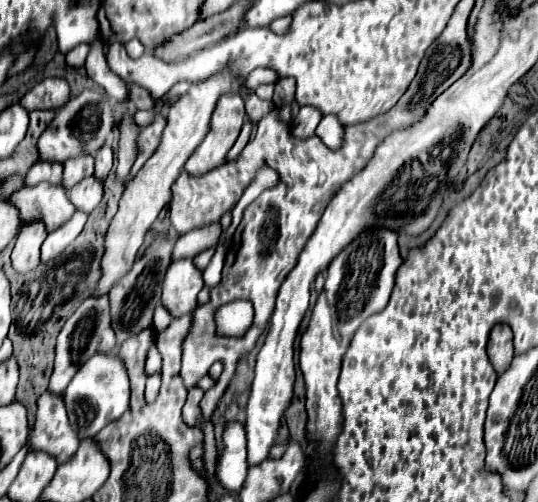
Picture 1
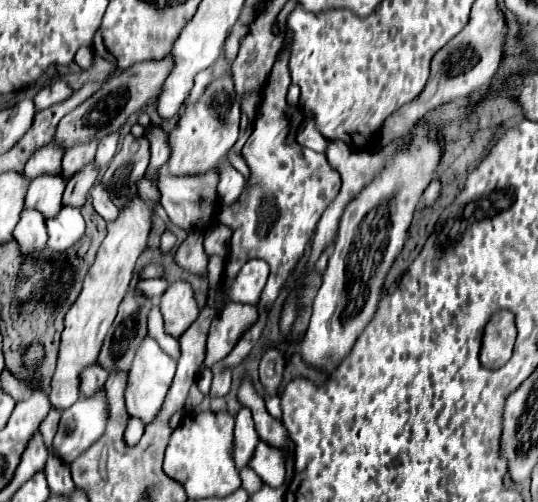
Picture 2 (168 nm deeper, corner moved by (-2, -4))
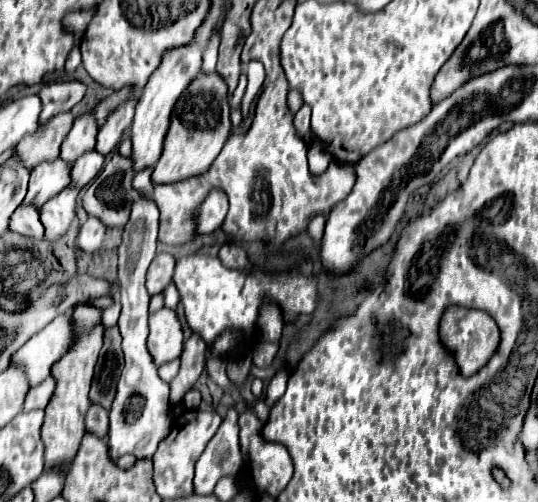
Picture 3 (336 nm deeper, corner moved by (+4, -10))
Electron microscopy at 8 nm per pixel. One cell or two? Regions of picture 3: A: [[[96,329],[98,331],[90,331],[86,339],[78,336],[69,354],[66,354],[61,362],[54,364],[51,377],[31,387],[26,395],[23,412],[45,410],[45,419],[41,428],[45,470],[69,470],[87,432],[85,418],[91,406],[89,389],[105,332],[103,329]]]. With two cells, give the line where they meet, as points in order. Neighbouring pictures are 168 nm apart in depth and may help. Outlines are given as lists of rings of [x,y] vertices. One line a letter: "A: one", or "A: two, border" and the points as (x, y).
A: two, border (52, 376), (54, 390), (45, 409)

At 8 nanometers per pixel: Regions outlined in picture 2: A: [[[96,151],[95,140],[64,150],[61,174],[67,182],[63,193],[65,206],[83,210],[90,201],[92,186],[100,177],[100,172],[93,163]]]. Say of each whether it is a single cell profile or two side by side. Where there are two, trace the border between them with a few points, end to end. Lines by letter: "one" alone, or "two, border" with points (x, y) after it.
A: two, border (92, 163), (86, 164), (67, 182)

